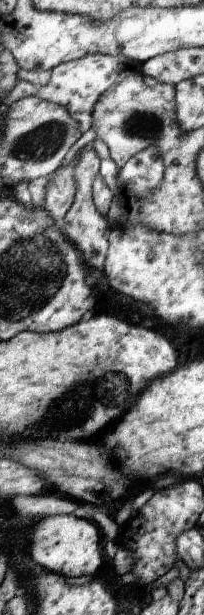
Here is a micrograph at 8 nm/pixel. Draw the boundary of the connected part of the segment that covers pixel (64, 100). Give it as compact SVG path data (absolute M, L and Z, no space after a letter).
M89 54L78 60L62 63L51 70L46 85L37 85L36 96L39 99L67 108L67 113L78 123L78 132L82 135L92 127L92 115L95 102L111 85L122 82L133 74L143 75L142 64L126 58L124 55Z

